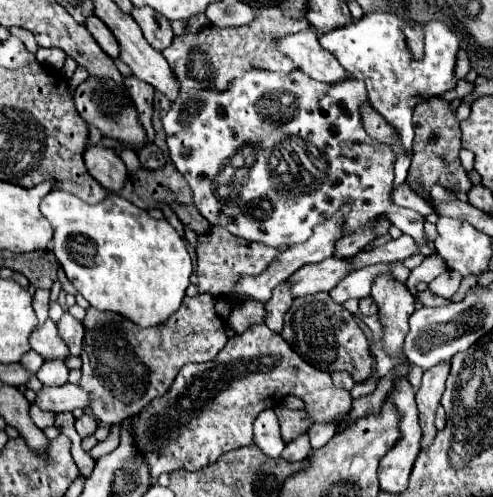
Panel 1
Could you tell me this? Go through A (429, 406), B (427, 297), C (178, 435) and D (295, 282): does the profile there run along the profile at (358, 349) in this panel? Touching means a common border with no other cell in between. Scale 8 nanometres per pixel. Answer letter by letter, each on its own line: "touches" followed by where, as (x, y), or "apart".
A: apart
B: apart
C: touches (302, 357)
D: touches (310, 293)

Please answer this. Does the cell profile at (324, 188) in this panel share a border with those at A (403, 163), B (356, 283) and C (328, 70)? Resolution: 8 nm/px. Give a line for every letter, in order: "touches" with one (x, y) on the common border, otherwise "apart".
A: touches (393, 171)
B: apart
C: touches (319, 80)

